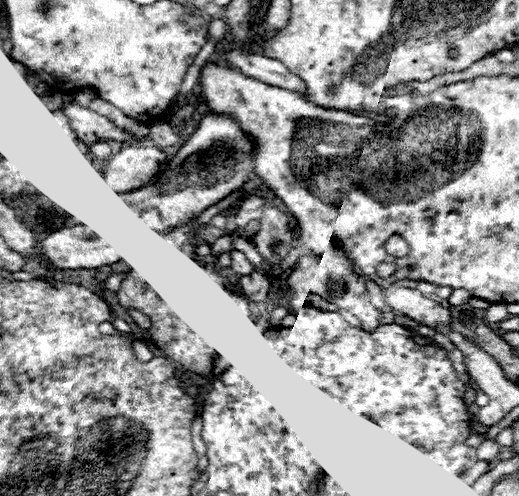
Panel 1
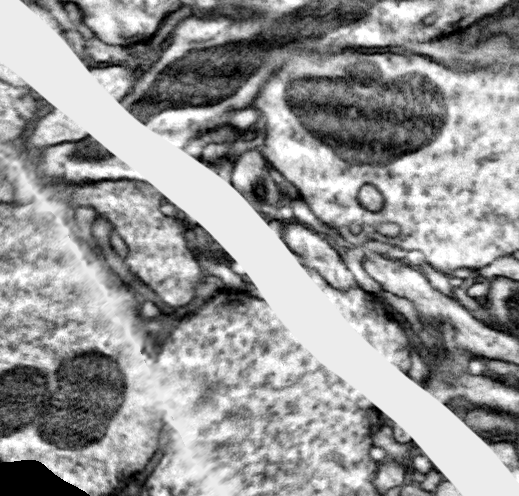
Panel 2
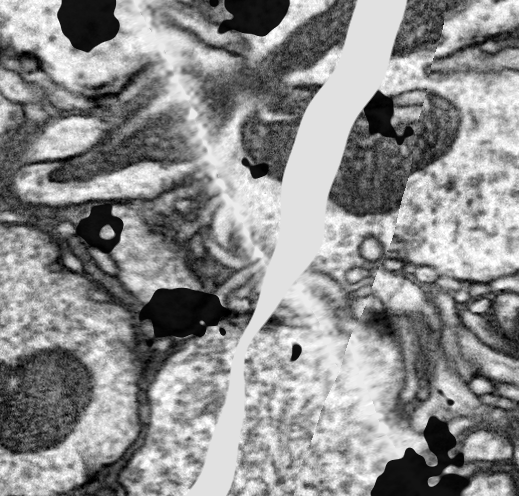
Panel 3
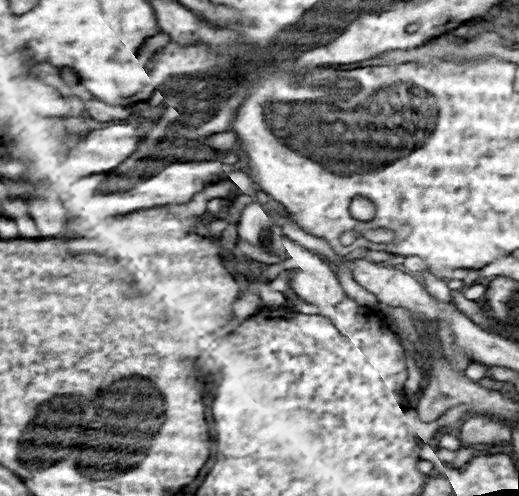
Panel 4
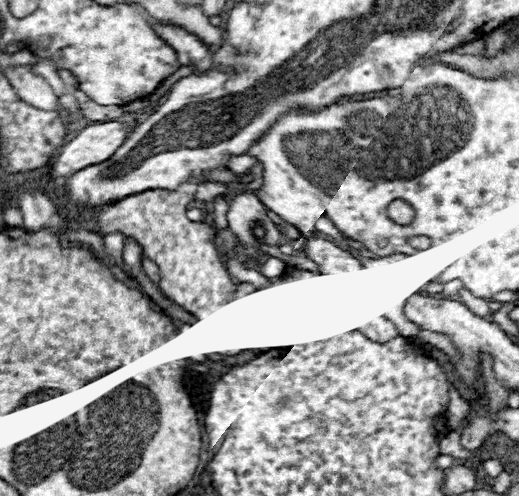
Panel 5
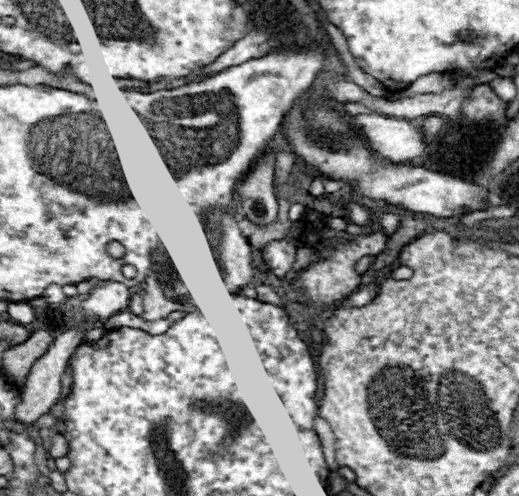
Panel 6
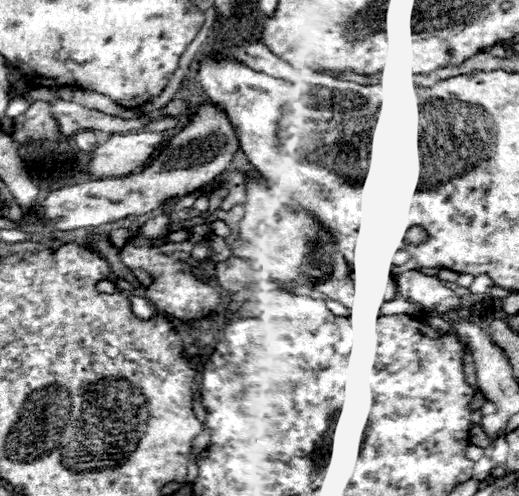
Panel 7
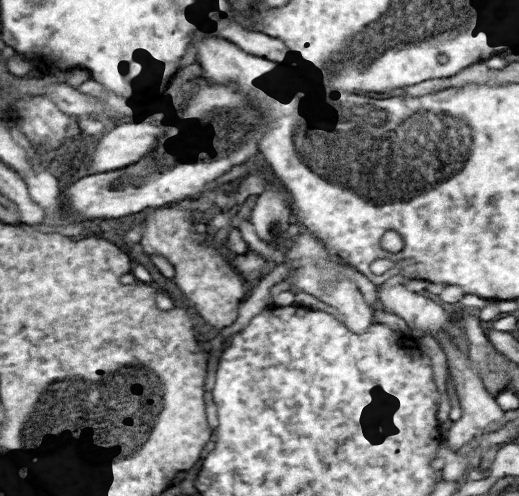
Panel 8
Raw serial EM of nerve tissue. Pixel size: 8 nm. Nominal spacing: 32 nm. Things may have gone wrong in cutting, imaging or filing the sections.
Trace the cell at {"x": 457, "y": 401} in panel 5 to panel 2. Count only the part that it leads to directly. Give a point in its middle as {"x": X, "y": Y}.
{"x": 419, "y": 371}

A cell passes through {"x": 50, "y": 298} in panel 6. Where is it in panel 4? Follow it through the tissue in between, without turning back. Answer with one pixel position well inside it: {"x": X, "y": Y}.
{"x": 414, "y": 264}

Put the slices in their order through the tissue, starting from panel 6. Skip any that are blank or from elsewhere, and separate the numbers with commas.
6, 7, 1, 8, 3, 4, 2, 5

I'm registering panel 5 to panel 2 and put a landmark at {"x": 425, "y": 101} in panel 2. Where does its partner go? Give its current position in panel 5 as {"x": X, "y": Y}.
{"x": 451, "y": 109}

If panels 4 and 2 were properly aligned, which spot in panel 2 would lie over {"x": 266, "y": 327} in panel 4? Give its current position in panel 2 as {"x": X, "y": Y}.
{"x": 223, "y": 310}

